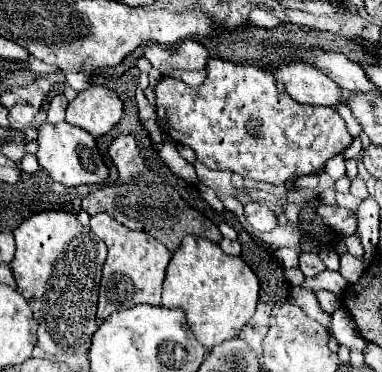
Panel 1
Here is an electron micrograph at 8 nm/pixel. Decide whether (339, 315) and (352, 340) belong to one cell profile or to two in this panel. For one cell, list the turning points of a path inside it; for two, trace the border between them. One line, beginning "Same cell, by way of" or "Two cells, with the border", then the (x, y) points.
Same cell, by way of (338, 330)

